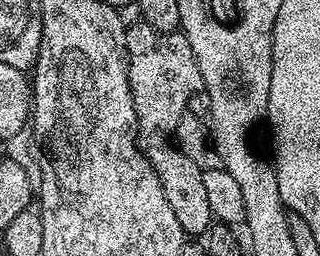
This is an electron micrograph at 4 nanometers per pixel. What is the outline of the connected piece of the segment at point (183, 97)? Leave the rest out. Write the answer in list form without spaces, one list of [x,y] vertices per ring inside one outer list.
[[[136,21],[124,32],[124,54],[128,61],[128,84],[134,101],[138,146],[154,173],[158,173],[162,193],[166,193],[166,202],[174,217],[178,217],[178,225],[182,225],[185,236],[203,236],[214,223],[202,182],[204,168],[190,161],[174,142],[178,121],[185,115],[186,101],[200,93],[204,85],[194,49],[190,49],[190,41],[186,41],[181,30],[163,35],[150,24]]]

